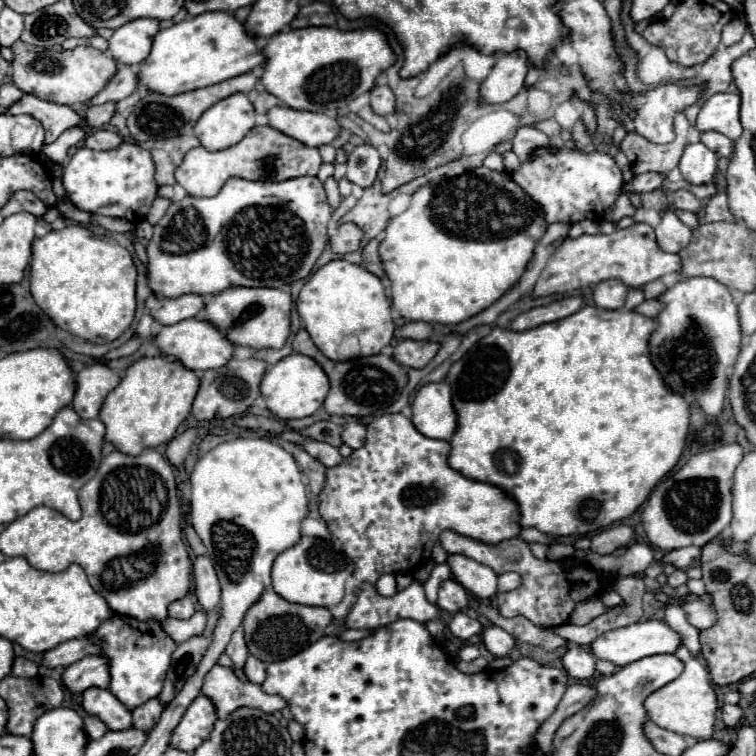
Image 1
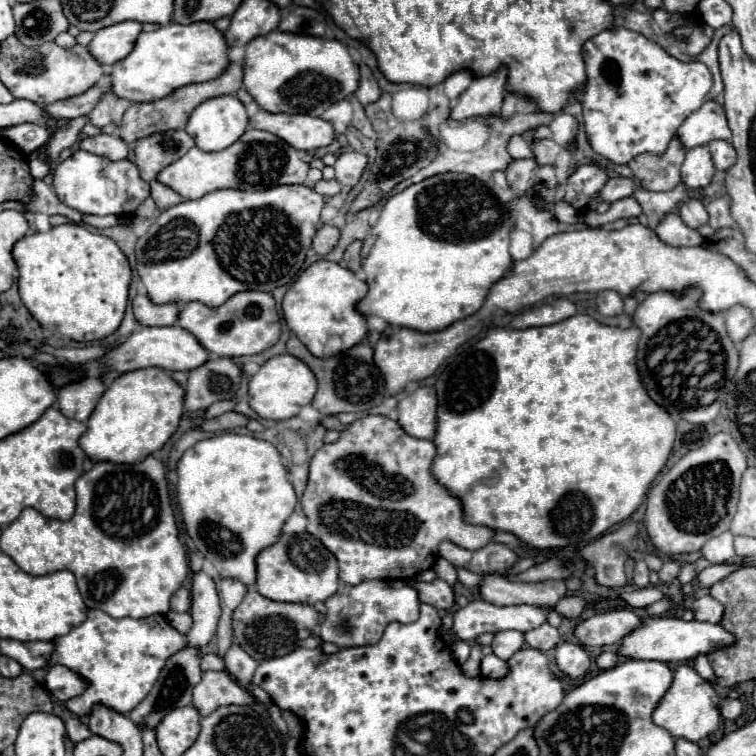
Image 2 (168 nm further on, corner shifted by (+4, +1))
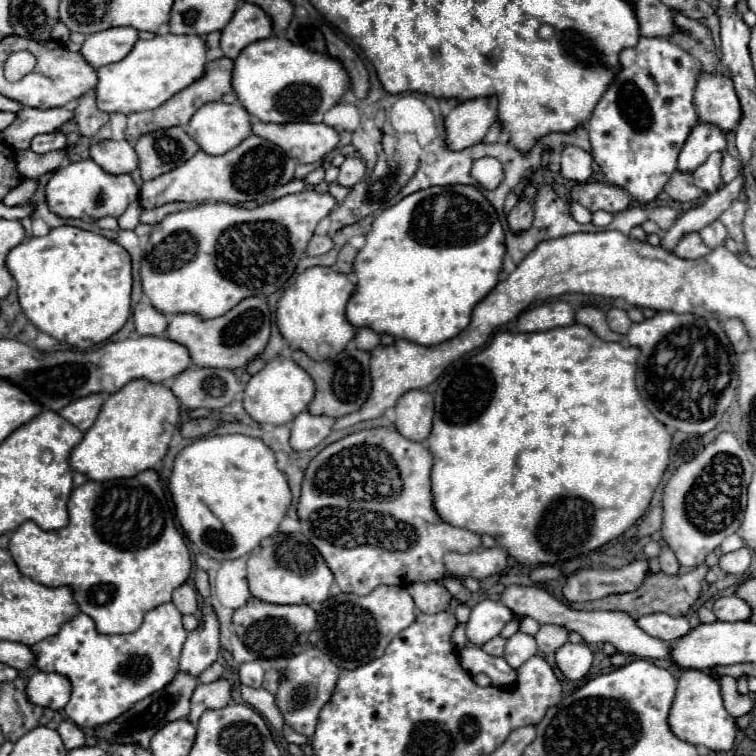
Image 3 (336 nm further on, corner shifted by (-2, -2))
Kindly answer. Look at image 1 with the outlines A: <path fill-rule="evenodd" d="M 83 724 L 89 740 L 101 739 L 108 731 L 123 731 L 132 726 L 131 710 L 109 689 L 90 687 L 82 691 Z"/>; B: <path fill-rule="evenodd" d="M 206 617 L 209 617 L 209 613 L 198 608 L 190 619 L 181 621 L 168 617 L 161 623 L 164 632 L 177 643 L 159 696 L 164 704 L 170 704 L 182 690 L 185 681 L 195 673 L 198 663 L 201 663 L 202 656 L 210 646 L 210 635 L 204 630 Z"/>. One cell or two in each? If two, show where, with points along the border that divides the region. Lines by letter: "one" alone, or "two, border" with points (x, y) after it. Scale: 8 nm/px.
A: two, border (84, 714), (93, 714), (109, 729)
B: two, border (205, 633), (196, 634), (177, 644)

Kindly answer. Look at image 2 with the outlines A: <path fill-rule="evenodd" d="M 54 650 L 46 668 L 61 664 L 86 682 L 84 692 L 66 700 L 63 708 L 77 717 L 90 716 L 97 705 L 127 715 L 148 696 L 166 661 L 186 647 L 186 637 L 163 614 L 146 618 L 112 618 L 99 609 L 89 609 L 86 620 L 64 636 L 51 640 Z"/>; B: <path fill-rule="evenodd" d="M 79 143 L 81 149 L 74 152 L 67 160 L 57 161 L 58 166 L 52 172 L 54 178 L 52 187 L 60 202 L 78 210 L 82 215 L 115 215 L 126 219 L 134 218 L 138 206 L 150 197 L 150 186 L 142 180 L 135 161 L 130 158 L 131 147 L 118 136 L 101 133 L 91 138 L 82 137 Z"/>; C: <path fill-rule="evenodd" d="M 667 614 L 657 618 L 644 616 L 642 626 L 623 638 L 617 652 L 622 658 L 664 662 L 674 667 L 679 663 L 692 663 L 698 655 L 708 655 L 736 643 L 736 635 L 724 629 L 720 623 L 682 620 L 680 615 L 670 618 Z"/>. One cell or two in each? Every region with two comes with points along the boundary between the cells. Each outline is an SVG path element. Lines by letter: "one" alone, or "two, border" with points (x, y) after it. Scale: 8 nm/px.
A: one
B: two, border (80, 149), (112, 160), (129, 158)
C: one

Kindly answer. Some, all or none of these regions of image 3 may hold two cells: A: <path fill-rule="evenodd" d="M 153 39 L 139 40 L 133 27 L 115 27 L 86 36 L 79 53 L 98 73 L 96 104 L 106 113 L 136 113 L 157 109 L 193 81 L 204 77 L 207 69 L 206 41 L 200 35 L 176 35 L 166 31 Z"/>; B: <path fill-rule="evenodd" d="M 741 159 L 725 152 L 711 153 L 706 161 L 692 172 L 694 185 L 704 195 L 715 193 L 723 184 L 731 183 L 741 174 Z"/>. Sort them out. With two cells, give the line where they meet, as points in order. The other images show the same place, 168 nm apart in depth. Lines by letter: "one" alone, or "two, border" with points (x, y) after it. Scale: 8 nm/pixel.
A: two, border (138, 41), (120, 60), (99, 66), (96, 69)
B: two, border (723, 152), (720, 164), (720, 175), (723, 183)

